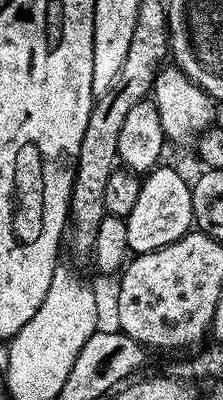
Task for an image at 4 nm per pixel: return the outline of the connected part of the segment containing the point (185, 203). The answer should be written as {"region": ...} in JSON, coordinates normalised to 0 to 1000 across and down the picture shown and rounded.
{"region":[[[709,413],[632,448],[623,493],[587,533],[556,550],[570,568],[570,613],[583,630],[637,638],[731,613],[767,613],[870,565],[857,523],[852,450],[825,448],[776,418]]]}

